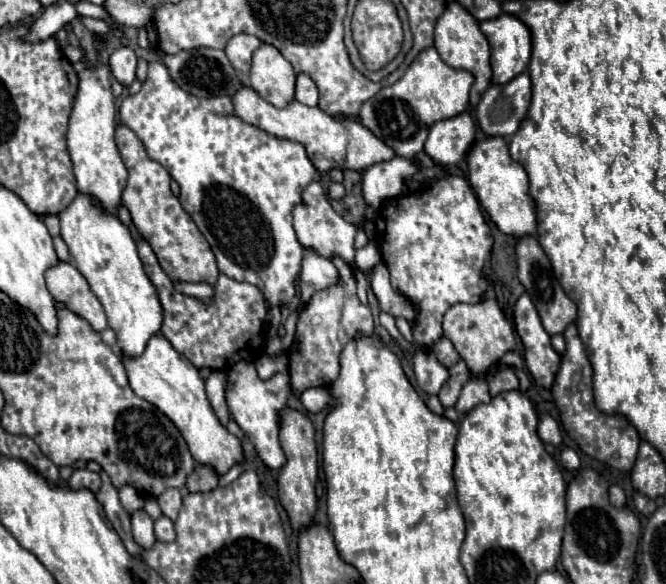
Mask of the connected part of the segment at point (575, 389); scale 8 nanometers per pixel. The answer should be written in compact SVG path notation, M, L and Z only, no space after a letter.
M575 324L567 326L563 336L567 342L567 350L563 354L561 368L559 368L555 382L553 382L553 388L551 388L555 408L559 410L559 416L561 416L561 424L587 456L597 458L601 462L607 462L609 466L613 466L617 470L629 472L637 460L641 438L639 438L635 426L629 424L627 418L605 416L603 412L599 412L595 408L595 402L593 402L593 368L591 368L591 362L585 354L585 348L581 344L581 338L577 334Z

